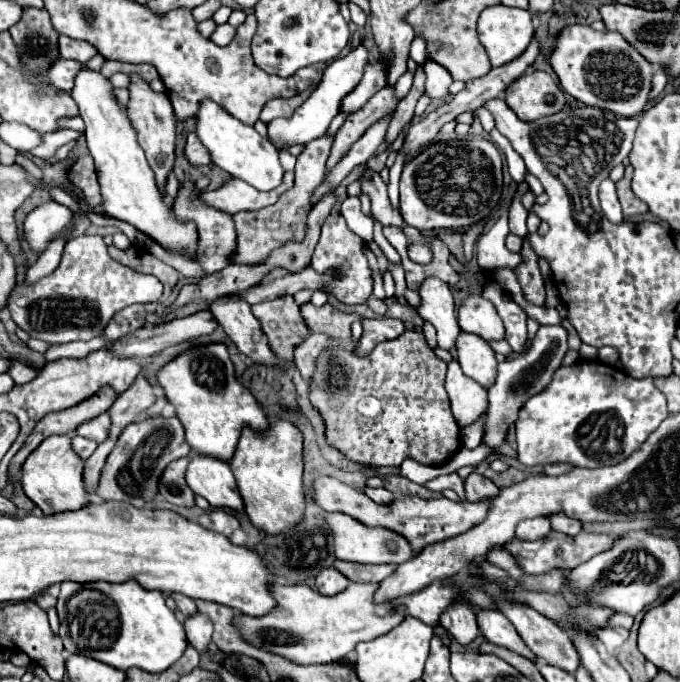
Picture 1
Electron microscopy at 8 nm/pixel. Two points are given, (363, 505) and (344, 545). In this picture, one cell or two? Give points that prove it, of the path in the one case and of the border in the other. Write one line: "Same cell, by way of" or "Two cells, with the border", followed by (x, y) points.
Two cells, with the border (327, 514), (335, 512), (348, 514), (361, 522), (361, 524), (365, 524), (365, 526), (393, 530), (394, 533), (400, 534), (407, 542)

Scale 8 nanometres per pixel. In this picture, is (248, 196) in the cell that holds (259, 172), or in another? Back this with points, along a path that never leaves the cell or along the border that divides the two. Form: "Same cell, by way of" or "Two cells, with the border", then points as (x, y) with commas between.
Two cells, with the border (236, 179), (242, 180), (243, 182), (247, 182), (247, 184), (254, 186), (257, 190), (271, 191), (275, 188), (278, 188), (281, 185), (284, 172)

